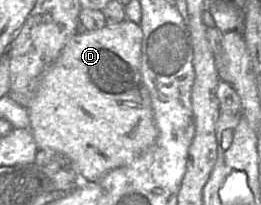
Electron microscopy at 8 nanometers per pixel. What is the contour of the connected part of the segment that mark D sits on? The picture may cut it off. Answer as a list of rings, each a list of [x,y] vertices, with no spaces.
[[[125,19],[118,25],[106,25],[95,31],[78,31],[68,40],[57,60],[42,76],[34,97],[27,108],[30,120],[29,129],[38,149],[50,149],[66,157],[82,181],[96,182],[109,171],[130,164],[152,147],[158,138],[159,131],[156,126],[150,95],[141,76],[142,39],[143,31],[140,24],[136,24],[128,19]]]

